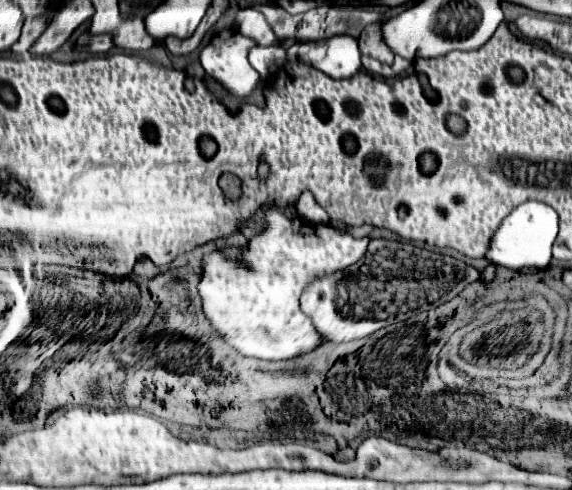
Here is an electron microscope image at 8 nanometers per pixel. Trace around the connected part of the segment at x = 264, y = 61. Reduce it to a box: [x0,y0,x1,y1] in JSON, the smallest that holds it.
[249,46,285,76]

